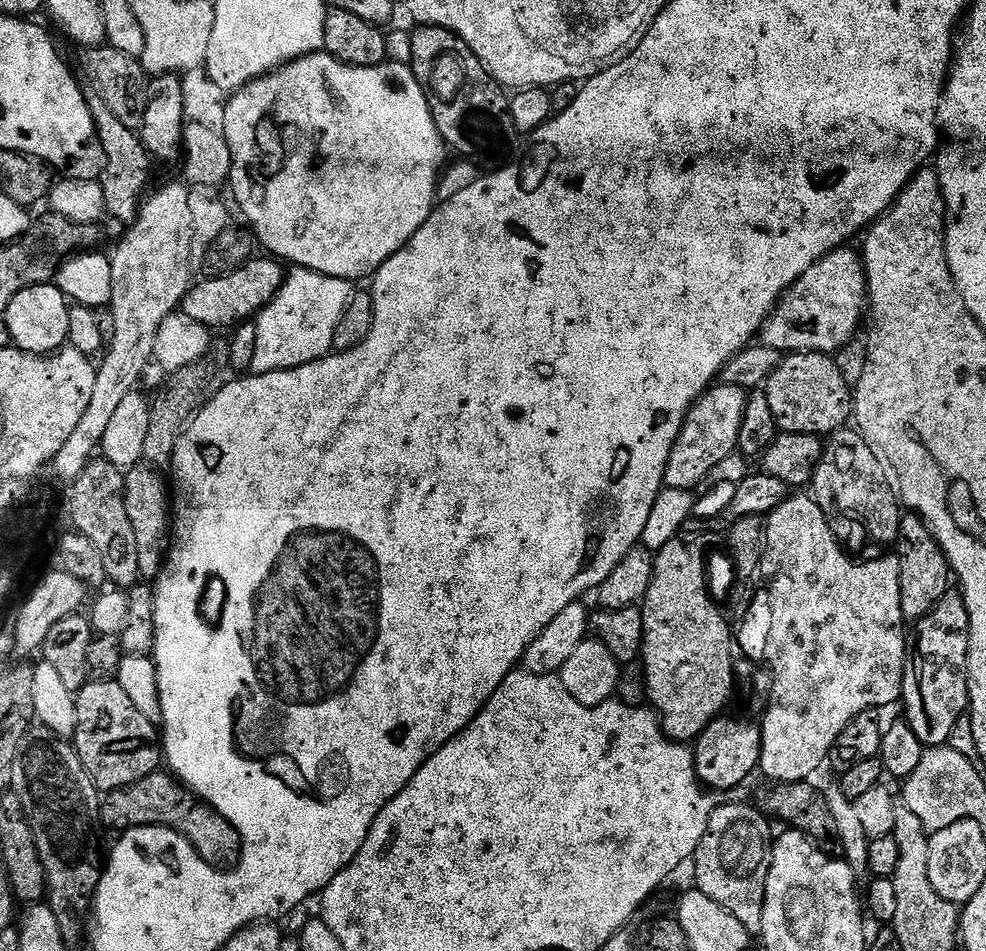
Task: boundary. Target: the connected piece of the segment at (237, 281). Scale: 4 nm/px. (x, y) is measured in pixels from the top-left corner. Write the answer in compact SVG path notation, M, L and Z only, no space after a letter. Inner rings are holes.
M253 258L247 260L238 270L213 275L208 278L212 280L204 280L201 284L200 281L193 283L188 293L184 295L182 311L186 318L194 318L194 322L206 326L209 330L217 330L216 328L232 330L241 322L251 321L273 300L284 284L285 265L279 259L267 259Z

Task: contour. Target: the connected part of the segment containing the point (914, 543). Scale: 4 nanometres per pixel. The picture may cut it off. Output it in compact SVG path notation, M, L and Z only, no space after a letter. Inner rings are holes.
M904 514L900 518L900 533L896 536L895 555L900 557L898 590L902 594L902 612L910 622L921 620L942 602L944 595L953 587L952 567L948 565L942 546L931 533L921 516Z

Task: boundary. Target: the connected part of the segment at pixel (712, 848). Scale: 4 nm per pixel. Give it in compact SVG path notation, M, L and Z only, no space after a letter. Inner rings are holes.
M721 803L717 806L710 814L706 834L694 857L695 887L706 894L706 898L714 898L722 910L734 914L750 934L759 933L762 926L766 878L770 874L774 843L769 817L759 807L756 808L748 804Z

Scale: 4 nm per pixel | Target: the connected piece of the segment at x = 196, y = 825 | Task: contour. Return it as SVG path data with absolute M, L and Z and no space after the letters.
M164 770L151 772L130 786L107 793L100 805L100 823L115 834L129 832L132 828L153 826L160 830L170 828L173 833L180 832L194 846L197 856L212 868L231 870L239 864L242 855L240 831Z

